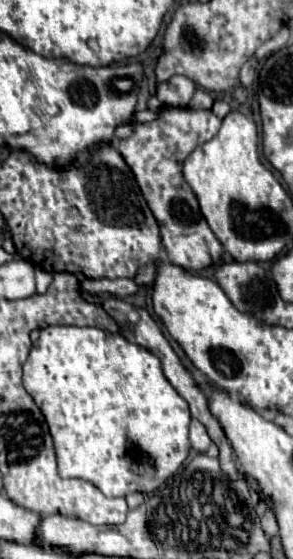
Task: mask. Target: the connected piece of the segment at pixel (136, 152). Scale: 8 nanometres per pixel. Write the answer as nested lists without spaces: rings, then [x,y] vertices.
[[[163,107],[157,121],[135,125],[127,139],[117,143],[117,151],[123,155],[125,163],[131,167],[141,193],[153,211],[159,229],[163,249],[173,265],[189,271],[201,271],[209,265],[221,263],[223,247],[209,229],[205,217],[199,211],[197,197],[183,177],[183,161],[201,143],[213,139],[221,127],[221,121],[213,111],[191,111],[179,107]]]

